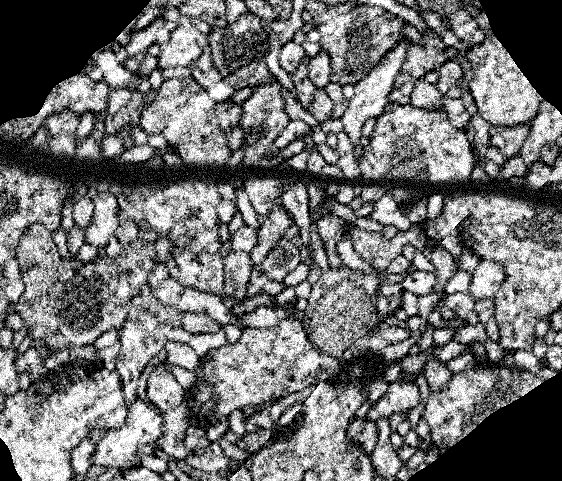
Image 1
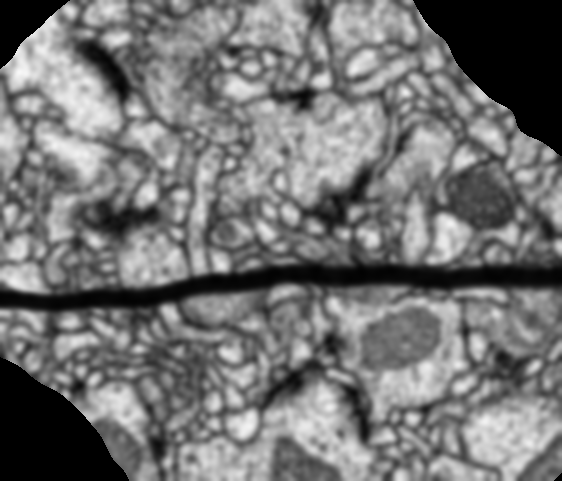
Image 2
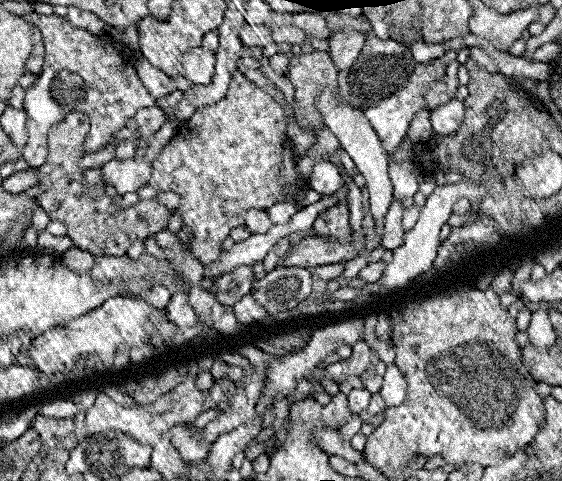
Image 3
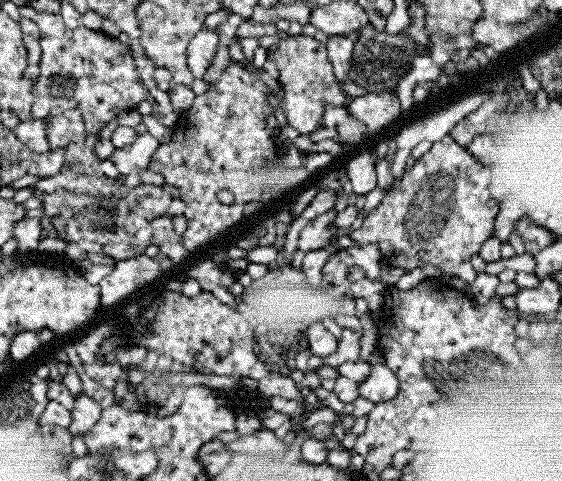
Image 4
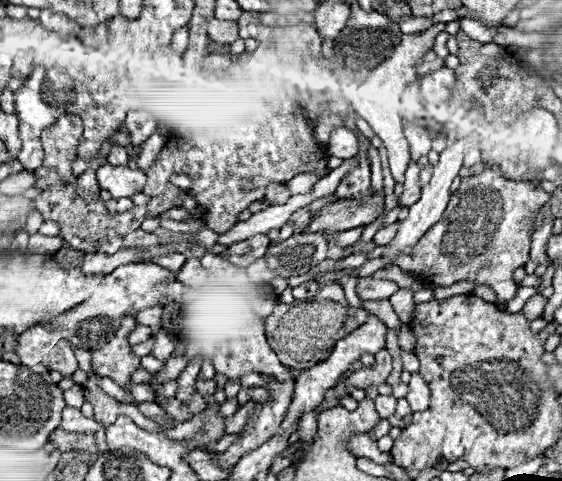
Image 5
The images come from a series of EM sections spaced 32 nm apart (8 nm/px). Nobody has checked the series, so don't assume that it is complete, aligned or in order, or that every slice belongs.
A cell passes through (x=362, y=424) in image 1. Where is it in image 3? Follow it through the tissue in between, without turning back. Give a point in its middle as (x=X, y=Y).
(x=193, y=451)

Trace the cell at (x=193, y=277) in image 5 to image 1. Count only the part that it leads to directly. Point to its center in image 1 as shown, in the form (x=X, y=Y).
(x=194, y=323)

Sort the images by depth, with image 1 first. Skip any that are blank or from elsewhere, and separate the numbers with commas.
1, 4, 2, 3, 5

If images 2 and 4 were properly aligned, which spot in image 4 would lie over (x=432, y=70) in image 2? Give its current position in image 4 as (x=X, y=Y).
(x=251, y=10)

